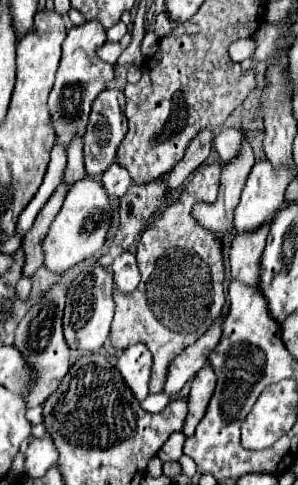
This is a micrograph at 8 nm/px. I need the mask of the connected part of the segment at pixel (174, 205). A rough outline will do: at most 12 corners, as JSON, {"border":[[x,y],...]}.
{"border":[[200,167],[138,241],[142,281],[114,291],[110,341],[144,343],[150,393],[226,305],[222,242],[190,215]]}

